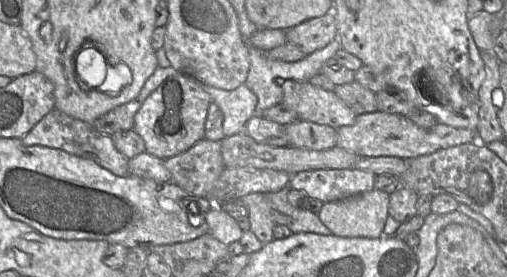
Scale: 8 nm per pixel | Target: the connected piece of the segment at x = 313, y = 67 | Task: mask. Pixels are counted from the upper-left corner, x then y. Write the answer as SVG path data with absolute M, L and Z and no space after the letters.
M337 35L326 47L307 55L304 59L297 62L284 62L270 59L266 55L266 51L251 46L249 49L250 67L244 84L257 96L258 101L255 108L255 115L261 116L265 109L282 103L282 84L285 80L308 81L311 77L321 72L324 63L334 57L336 52L341 48L341 41Z

